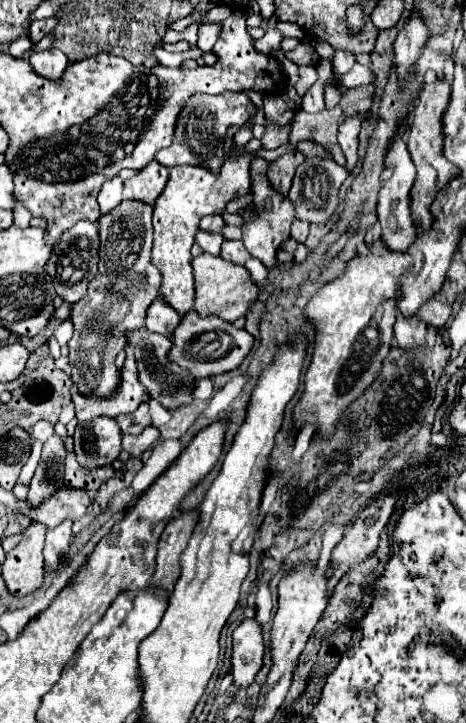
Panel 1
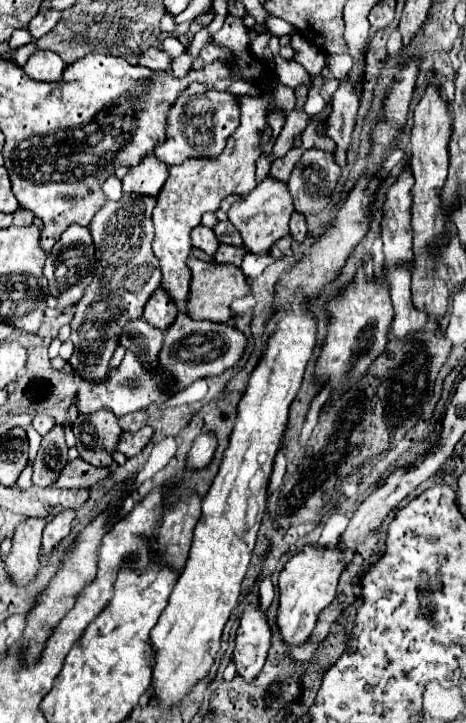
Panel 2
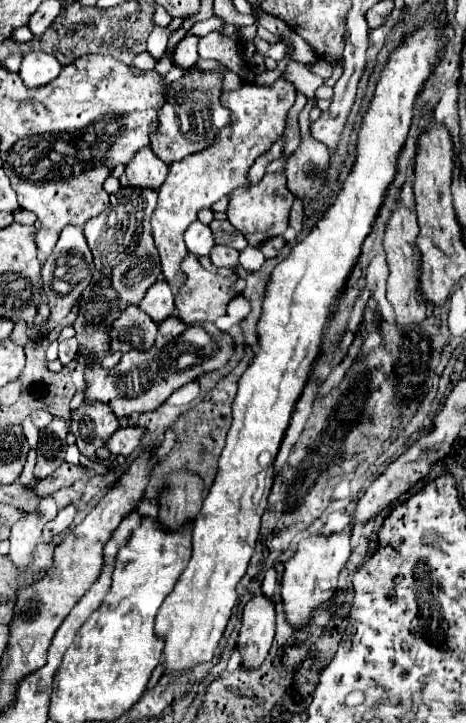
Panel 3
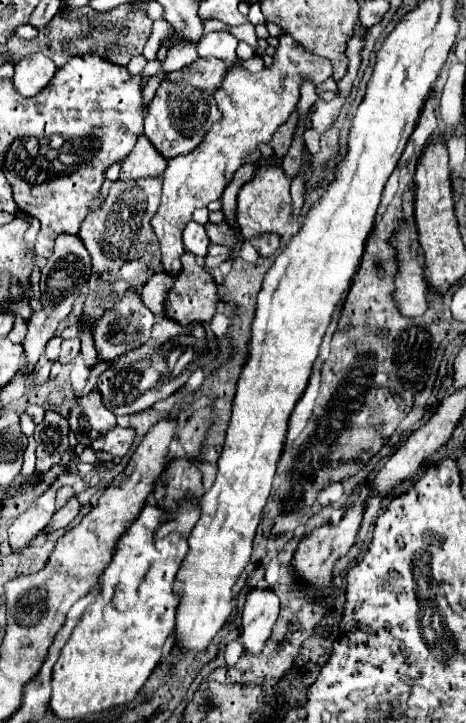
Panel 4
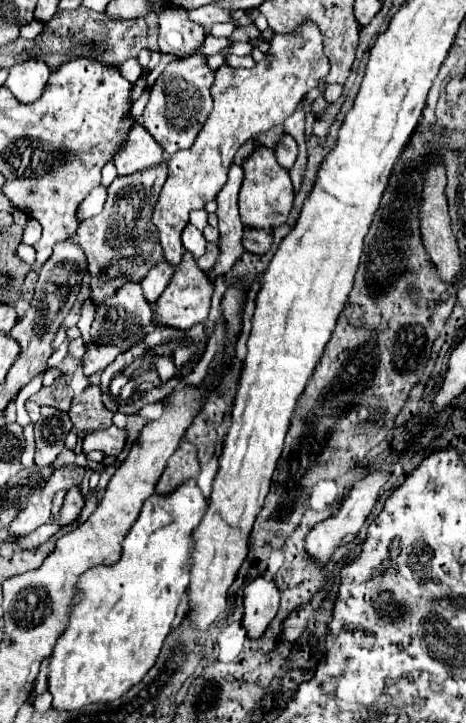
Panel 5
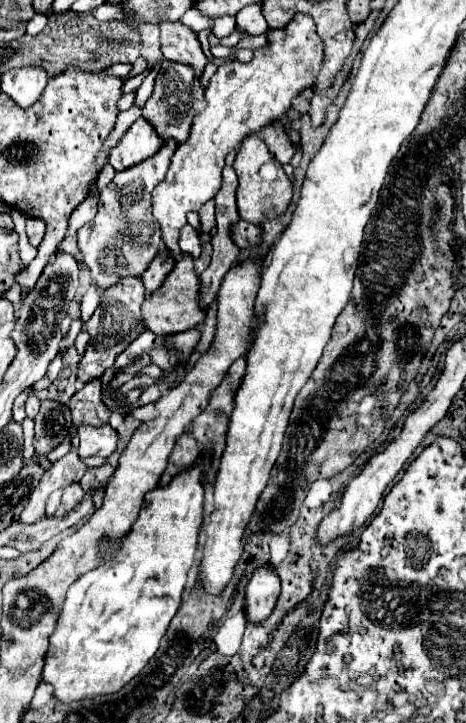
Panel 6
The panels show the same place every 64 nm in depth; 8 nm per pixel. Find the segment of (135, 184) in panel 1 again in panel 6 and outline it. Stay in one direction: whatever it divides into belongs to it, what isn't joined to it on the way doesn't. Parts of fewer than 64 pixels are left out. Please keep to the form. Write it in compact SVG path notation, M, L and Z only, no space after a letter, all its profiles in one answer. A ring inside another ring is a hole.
M138 118L122 136L118 146L110 150L108 162L114 166L116 172L122 172L154 156L162 148L162 144L164 142L158 140L154 128L150 128L150 124L146 124L144 118Z

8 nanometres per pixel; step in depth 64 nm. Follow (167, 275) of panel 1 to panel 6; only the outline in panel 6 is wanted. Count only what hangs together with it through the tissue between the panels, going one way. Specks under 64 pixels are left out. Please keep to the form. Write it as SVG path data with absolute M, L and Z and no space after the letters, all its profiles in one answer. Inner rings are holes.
M294 16L292 24L288 24L286 28L282 28L280 32L268 30L268 44L264 48L258 48L254 52L254 58L250 64L224 64L218 68L218 72L210 78L210 84L206 88L206 98L208 98L208 106L202 114L196 116L194 120L194 128L190 134L188 144L180 144L170 160L170 168L166 174L166 180L162 184L158 184L158 188L154 190L152 202L154 202L154 218L158 220L160 228L162 228L162 242L170 254L170 258L176 260L176 256L180 256L180 246L178 246L178 236L180 236L180 228L186 224L186 214L190 210L200 210L204 206L204 202L212 200L216 196L216 192L222 186L222 170L226 166L226 156L230 154L230 150L236 150L242 140L252 134L252 132L260 132L264 126L270 126L272 122L280 120L282 116L286 116L292 108L292 100L306 88L314 86L320 70L322 70L322 40L316 32L316 24L310 16Z

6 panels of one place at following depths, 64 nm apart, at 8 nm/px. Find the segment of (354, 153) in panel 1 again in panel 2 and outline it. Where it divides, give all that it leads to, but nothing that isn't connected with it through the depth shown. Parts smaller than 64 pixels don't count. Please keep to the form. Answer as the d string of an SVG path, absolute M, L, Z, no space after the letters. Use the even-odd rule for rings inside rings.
M342 84L332 96L332 114L328 116L328 132L326 132L326 136L338 144L334 156L340 166L346 166L348 148L356 126L356 114L358 114L356 88L352 84Z

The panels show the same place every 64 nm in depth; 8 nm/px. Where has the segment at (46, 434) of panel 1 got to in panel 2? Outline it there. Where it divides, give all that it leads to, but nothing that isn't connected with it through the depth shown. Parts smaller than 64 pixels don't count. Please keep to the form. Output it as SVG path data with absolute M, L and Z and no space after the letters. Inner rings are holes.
M38 414L34 420L32 420L32 426L34 430L40 434L40 436L46 436L46 432L50 432L50 428L54 428L54 420L50 416L44 416L44 414Z

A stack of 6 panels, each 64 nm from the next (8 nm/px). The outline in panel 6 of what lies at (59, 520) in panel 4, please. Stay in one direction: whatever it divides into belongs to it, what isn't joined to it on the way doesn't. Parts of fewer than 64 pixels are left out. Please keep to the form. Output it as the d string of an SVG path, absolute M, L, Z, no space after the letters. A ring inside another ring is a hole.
M70 484L70 488L66 488L64 490L64 498L62 498L62 504L60 504L60 508L56 510L56 518L62 518L62 516L66 516L70 510L74 510L80 502L82 502L82 498L84 498L84 492L82 492L82 488L80 488L80 484Z

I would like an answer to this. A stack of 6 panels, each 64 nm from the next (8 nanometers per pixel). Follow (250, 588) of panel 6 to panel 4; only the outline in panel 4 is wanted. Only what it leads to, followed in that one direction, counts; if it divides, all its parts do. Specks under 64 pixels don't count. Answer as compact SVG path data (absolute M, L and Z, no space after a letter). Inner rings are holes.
M252 590L248 594L240 630L240 638L246 652L258 656L264 650L266 642L272 636L272 626L276 624L278 610L280 602L272 590Z

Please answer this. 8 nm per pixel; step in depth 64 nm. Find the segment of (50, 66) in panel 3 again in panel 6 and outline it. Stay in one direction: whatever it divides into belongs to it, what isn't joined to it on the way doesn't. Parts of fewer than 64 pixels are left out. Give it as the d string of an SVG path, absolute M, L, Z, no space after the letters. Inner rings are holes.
M38 66L12 68L2 74L2 92L12 96L12 100L18 106L28 108L42 96L46 82L48 74L44 68Z

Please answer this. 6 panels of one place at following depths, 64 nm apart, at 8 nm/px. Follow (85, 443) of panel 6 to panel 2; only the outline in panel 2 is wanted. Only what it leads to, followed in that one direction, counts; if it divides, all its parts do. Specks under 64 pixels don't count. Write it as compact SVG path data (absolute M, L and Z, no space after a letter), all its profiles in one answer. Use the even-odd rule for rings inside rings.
M146 426L146 428L138 430L136 434L122 432L122 436L120 436L120 442L118 442L118 452L126 454L128 458L132 458L132 456L140 454L140 452L142 452L142 448L144 448L144 446L150 442L152 434L154 434L154 430L152 430L150 426Z

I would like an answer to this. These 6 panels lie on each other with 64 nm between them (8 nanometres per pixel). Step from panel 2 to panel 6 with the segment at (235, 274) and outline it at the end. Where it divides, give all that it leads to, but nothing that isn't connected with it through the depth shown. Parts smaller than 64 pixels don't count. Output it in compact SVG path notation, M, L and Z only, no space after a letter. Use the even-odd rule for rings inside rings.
M184 254L180 258L180 262L176 260L174 270L166 276L164 284L142 306L142 314L146 316L146 326L154 334L164 336L164 334L174 334L174 332L184 332L184 330L190 330L190 328L196 328L198 324L202 324L206 318L206 308L202 308L198 302L200 288L202 288L202 284L194 270L194 258Z

